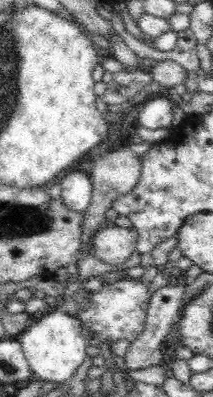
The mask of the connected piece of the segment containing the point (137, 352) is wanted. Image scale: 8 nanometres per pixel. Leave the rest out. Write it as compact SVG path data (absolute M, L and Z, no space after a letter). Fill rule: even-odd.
M178 283L159 288L150 297L148 310L146 311L145 329L138 335L138 338L129 346L124 359L129 370L145 369L151 365L163 365L164 353L162 352L163 340L167 337L170 329L178 317L179 309L184 300L185 291L188 285Z

